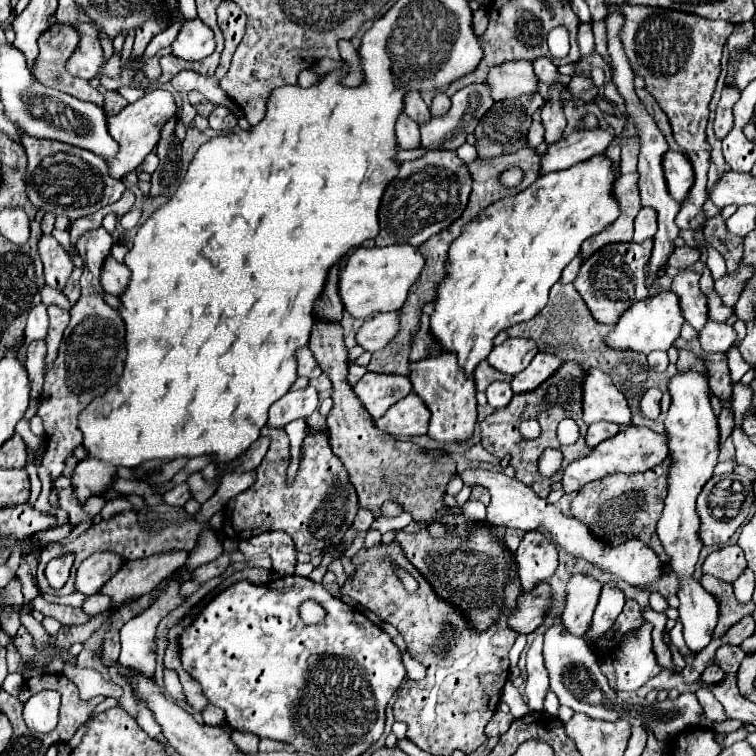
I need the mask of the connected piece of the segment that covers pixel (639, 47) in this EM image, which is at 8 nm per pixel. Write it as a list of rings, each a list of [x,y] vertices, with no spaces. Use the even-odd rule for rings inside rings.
[[[626,4],[622,8],[626,24],[622,28],[622,44],[624,52],[630,60],[630,66],[636,76],[642,76],[646,82],[646,90],[658,100],[660,108],[668,114],[674,140],[682,146],[686,156],[690,158],[694,166],[694,176],[696,182],[688,194],[688,198],[682,202],[682,208],[676,216],[676,224],[680,230],[696,230],[705,227],[707,217],[702,214],[702,204],[706,202],[706,172],[710,164],[710,144],[706,140],[706,122],[708,122],[708,104],[716,86],[716,80],[720,76],[720,58],[722,58],[722,46],[730,32],[734,30],[732,22],[722,22],[714,20],[710,22],[708,18],[694,18],[694,14],[686,12],[672,12],[672,10],[658,10],[652,6],[630,6]]]

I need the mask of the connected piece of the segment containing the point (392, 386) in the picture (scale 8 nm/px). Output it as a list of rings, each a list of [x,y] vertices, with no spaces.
[[[368,372],[356,386],[354,392],[362,400],[368,414],[378,420],[390,406],[412,392],[412,382],[402,374],[374,374]]]

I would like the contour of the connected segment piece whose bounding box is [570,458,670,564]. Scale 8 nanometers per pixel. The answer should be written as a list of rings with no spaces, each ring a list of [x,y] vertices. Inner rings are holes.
[[[666,458],[654,470],[642,474],[630,474],[630,476],[610,474],[602,480],[594,480],[576,494],[576,498],[570,504],[570,512],[576,520],[586,524],[588,530],[600,542],[606,542],[608,546],[620,546],[630,538],[638,538],[656,552],[662,564],[666,564],[668,556],[664,554],[664,548],[656,536],[656,522],[662,516],[662,508],[664,508],[668,468],[670,468],[670,458]]]

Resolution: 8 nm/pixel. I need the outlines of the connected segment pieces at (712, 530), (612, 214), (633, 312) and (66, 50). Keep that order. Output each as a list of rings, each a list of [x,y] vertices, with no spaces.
[[[710,480],[698,496],[698,514],[702,518],[700,538],[708,546],[710,544],[724,544],[736,532],[736,528],[740,528],[744,524],[744,520],[748,516],[748,506],[752,504],[752,494],[748,490],[748,498],[746,498],[746,502],[744,502],[744,506],[742,506],[742,510],[736,518],[728,518],[728,520],[726,518],[716,518],[716,516],[712,516],[710,506],[708,506],[708,496],[712,492],[712,488],[714,488],[714,480]]]
[[[594,154],[586,162],[540,176],[532,186],[516,196],[506,196],[482,210],[478,220],[472,220],[462,236],[452,242],[448,256],[450,270],[438,288],[436,312],[430,318],[430,328],[442,344],[442,350],[456,350],[458,364],[466,374],[474,372],[478,362],[490,354],[492,338],[500,330],[534,318],[546,306],[548,290],[560,280],[562,270],[580,252],[582,242],[618,218],[620,206],[614,202],[616,174],[616,164],[606,154]]]
[[[660,292],[650,296],[648,300],[632,304],[618,320],[616,328],[606,336],[606,342],[612,348],[632,348],[636,352],[652,352],[652,350],[668,350],[672,342],[680,336],[680,328],[684,324],[682,310],[678,306],[678,296],[674,292]]]
[[[54,24],[54,26],[50,26],[50,28],[38,38],[40,54],[38,54],[36,62],[34,62],[34,76],[36,76],[42,84],[46,84],[46,86],[50,86],[50,88],[54,88],[54,90],[60,90],[60,92],[72,94],[72,96],[78,98],[78,100],[86,100],[86,102],[94,102],[94,104],[102,106],[102,100],[104,100],[102,94],[100,94],[96,88],[92,88],[92,86],[88,84],[88,80],[84,80],[84,78],[74,78],[74,76],[70,76],[70,74],[66,72],[66,68],[64,68],[68,56],[70,56],[70,54],[74,52],[74,48],[76,48],[76,44],[78,44],[78,32],[76,32],[72,26],[68,26],[68,24]]]

